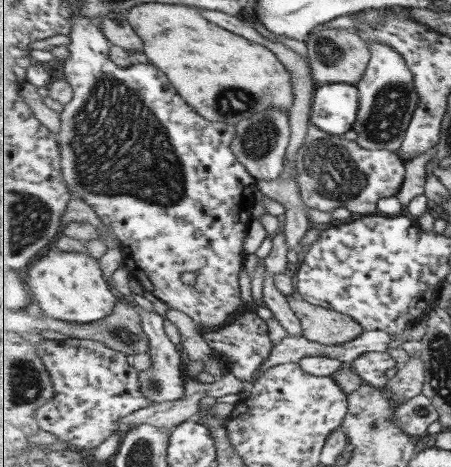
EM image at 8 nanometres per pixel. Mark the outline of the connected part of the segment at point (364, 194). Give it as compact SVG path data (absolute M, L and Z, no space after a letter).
M313 123L296 157L296 164L300 192L306 206L327 213L345 207L362 216L377 214L379 200L397 195L405 181L405 161L397 152L365 149L356 140L327 133Z

